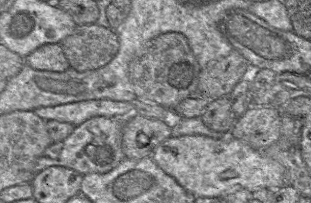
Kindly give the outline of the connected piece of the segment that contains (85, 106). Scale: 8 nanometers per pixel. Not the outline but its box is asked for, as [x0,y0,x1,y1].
[33,99,135,127]

